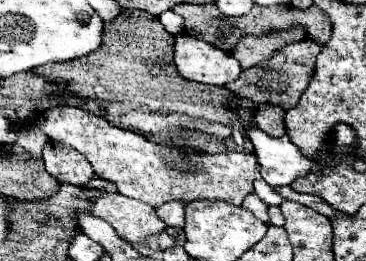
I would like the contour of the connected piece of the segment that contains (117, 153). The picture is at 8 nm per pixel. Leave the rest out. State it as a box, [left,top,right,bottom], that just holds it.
[36,106,258,208]

